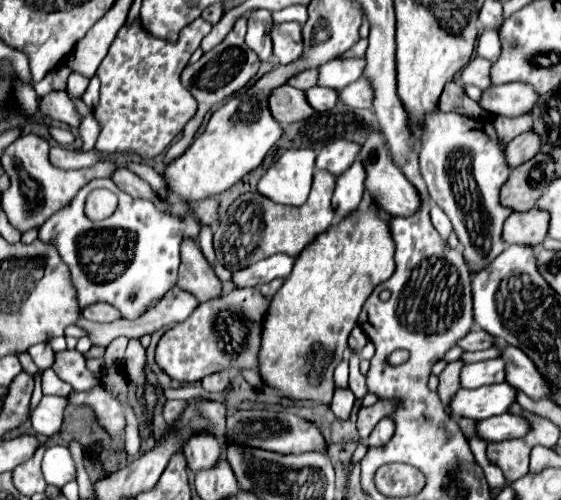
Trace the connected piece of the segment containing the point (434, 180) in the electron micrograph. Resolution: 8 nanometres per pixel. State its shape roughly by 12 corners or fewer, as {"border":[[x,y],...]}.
{"border":[[426,113],[420,171],[470,271],[504,251],[494,125]]}

